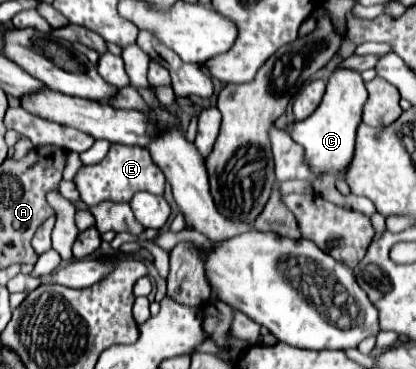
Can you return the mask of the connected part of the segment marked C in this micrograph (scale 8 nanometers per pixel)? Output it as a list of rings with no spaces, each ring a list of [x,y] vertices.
[[[336,70],[326,84],[326,92],[318,108],[306,120],[292,124],[290,136],[304,148],[304,162],[312,170],[314,178],[322,178],[324,174],[334,174],[336,178],[344,178],[354,156],[356,130],[362,120],[362,106],[366,98],[368,92],[358,72]]]

